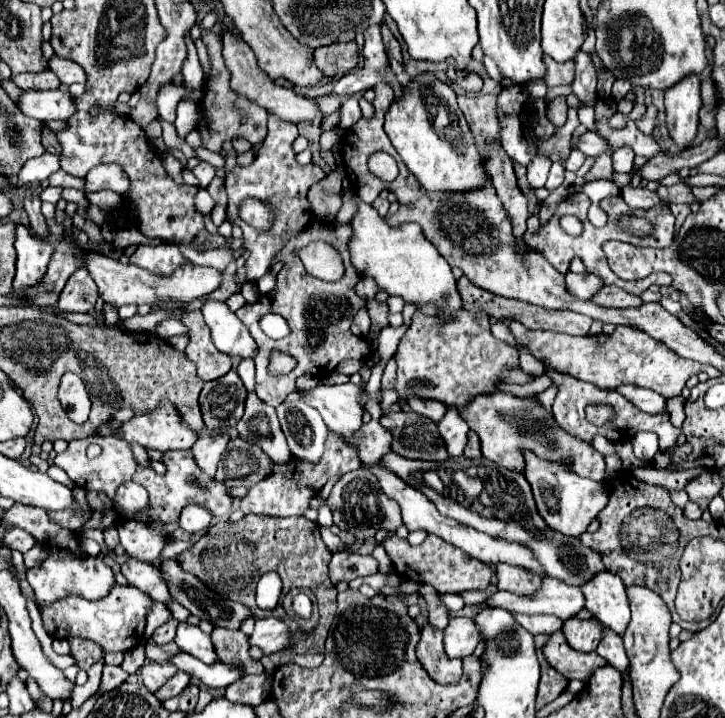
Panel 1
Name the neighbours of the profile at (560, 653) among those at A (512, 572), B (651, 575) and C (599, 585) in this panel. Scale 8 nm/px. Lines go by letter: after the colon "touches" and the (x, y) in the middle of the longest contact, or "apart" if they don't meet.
A: apart
B: apart
C: apart

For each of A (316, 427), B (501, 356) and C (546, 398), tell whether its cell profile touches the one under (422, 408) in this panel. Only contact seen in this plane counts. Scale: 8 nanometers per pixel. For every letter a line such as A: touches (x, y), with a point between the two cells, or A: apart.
A: apart
B: touches (425, 397)
C: apart

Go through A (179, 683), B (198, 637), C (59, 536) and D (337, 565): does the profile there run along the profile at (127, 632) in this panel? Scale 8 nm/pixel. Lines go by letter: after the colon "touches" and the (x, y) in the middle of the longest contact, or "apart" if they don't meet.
A: apart
B: apart
C: touches (80, 596)
D: apart

